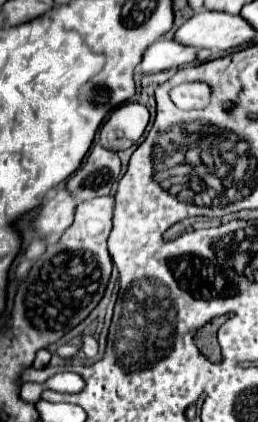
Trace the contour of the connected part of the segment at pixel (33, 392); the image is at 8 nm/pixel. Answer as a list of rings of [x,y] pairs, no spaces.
[[[27,382],[27,384],[21,386],[21,400],[25,400],[25,402],[37,402],[41,398],[43,390],[45,390],[43,384],[31,384],[31,382]]]

